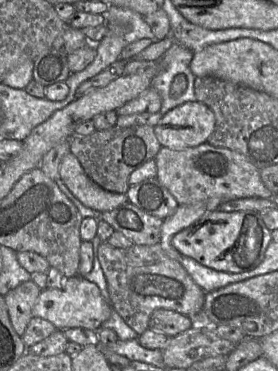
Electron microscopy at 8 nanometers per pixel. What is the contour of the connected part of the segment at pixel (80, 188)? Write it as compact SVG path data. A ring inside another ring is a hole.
M71 152L62 158L59 174L69 191L90 209L102 213L129 202L126 194L109 192L92 181Z

